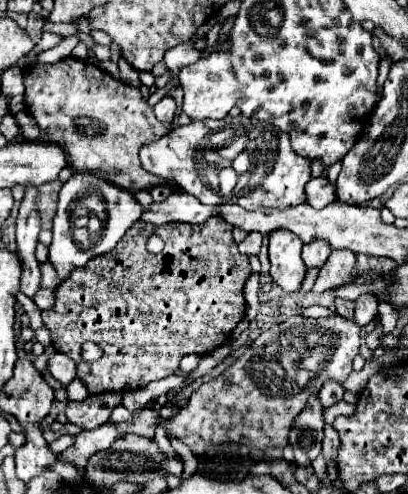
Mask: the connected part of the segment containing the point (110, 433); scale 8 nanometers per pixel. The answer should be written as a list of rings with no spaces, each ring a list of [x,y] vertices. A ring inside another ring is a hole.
[[[103,424],[91,432],[81,432],[77,436],[77,442],[65,450],[65,458],[83,470],[89,456],[93,456],[99,450],[107,450],[119,436],[121,434],[109,424]]]

